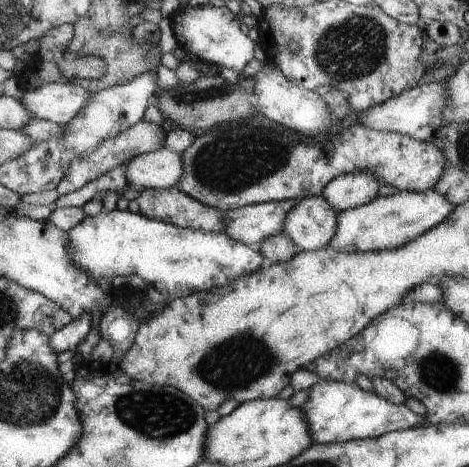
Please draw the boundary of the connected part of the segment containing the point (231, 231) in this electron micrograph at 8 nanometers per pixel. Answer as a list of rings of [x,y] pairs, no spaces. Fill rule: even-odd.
[[[298,200],[246,205],[223,213],[223,232],[232,240],[251,246],[283,232],[285,218]]]

